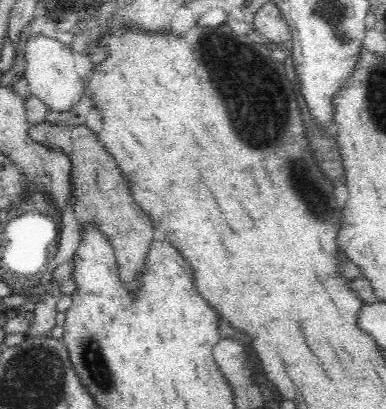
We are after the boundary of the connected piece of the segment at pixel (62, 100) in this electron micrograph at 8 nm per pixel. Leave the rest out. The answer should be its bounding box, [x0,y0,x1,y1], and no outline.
[24,35,84,111]

